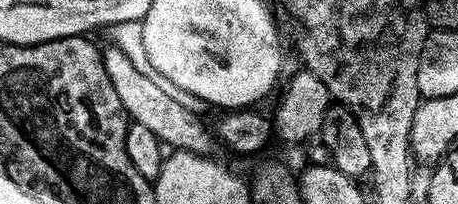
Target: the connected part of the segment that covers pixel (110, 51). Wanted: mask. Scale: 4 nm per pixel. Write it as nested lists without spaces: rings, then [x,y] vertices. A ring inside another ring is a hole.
[[[110,45],[107,48],[107,51],[103,50],[101,52],[103,69],[108,75],[108,81],[112,81],[112,89],[116,89],[116,97],[120,97],[120,105],[127,116],[133,122],[145,125],[151,133],[156,133],[158,142],[167,148],[191,151],[197,155],[210,155],[212,135],[207,124],[205,127],[189,111],[189,106],[186,103],[168,97],[151,79],[144,77],[144,73],[139,73],[133,67],[132,61],[128,61],[128,57],[124,57],[124,53],[119,47]]]

